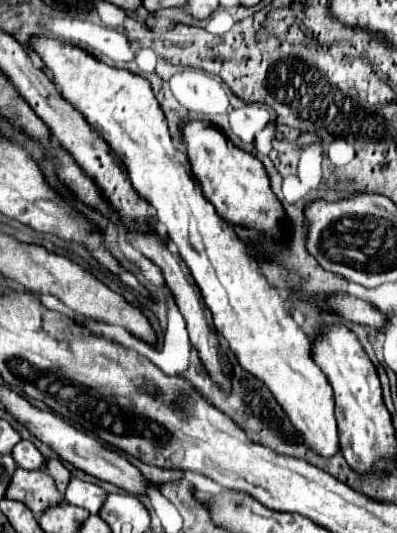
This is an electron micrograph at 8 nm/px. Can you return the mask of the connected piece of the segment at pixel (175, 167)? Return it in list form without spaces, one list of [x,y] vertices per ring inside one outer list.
[[[32,38],[32,48],[36,54],[44,60],[46,68],[52,72],[52,80],[62,92],[62,96],[78,108],[90,126],[110,144],[110,148],[122,158],[128,176],[132,180],[134,190],[156,210],[156,220],[162,228],[164,234],[168,234],[170,242],[176,244],[178,254],[190,268],[202,298],[206,306],[212,312],[214,326],[218,334],[226,340],[230,350],[236,354],[238,364],[258,378],[260,382],[266,384],[266,388],[274,394],[276,402],[282,406],[286,416],[290,418],[292,426],[298,430],[302,444],[316,452],[322,458],[332,458],[338,454],[340,440],[338,440],[338,430],[336,430],[336,420],[334,420],[334,390],[326,378],[326,374],[316,366],[310,354],[310,338],[304,334],[304,330],[294,322],[294,318],[286,312],[284,300],[280,298],[278,290],[268,284],[268,280],[260,274],[260,264],[248,254],[246,244],[238,238],[234,228],[222,220],[214,206],[206,200],[202,194],[202,188],[198,180],[192,174],[190,162],[186,152],[174,144],[168,126],[166,126],[166,116],[150,88],[150,82],[142,78],[136,72],[122,70],[108,66],[88,54],[86,50],[60,42],[60,40],[46,40],[46,38]]]

